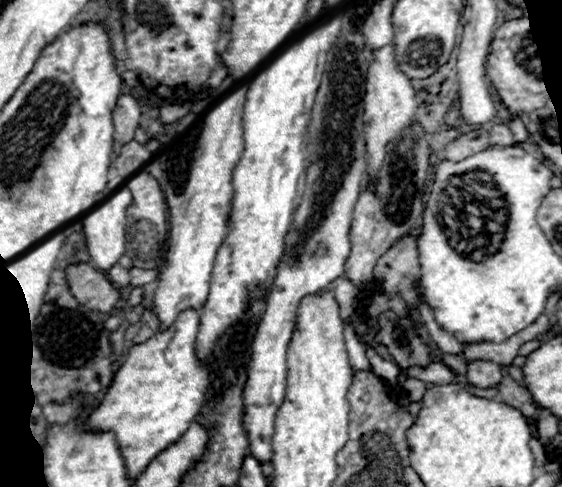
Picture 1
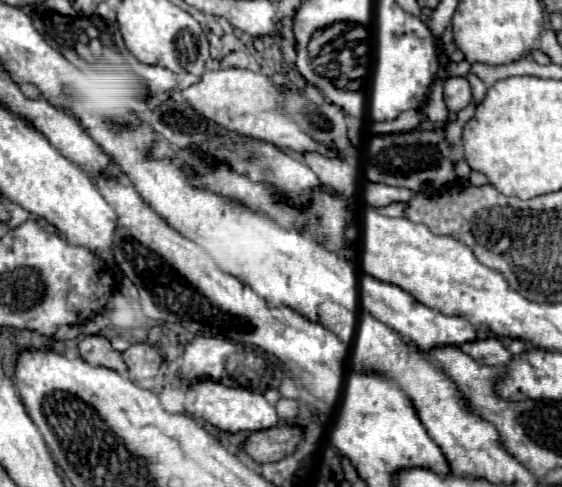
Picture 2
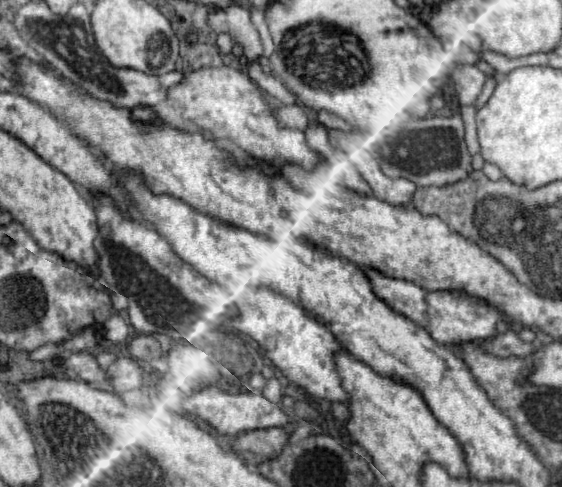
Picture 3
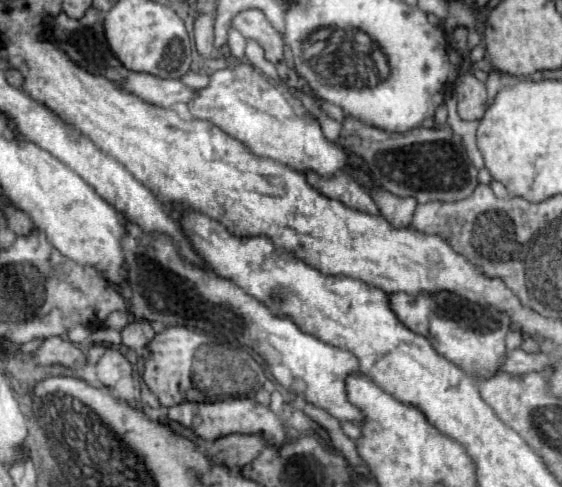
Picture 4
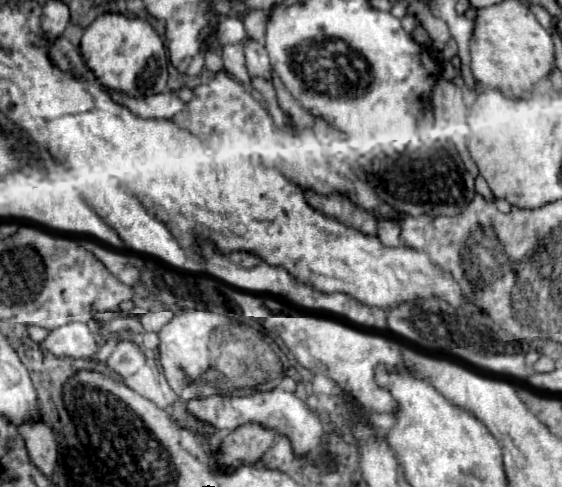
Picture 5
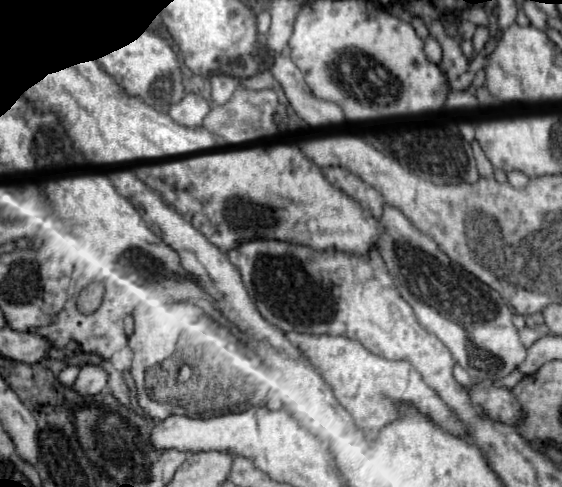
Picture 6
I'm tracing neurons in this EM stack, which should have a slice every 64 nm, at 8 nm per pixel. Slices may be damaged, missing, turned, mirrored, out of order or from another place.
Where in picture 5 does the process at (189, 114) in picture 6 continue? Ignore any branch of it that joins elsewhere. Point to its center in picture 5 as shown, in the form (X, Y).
(161, 106)

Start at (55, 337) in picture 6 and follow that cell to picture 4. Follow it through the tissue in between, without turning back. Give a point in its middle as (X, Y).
(30, 291)

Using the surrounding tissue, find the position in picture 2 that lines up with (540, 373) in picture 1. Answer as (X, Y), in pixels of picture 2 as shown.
(477, 42)

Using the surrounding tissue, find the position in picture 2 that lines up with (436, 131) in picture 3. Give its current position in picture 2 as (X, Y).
(421, 141)

